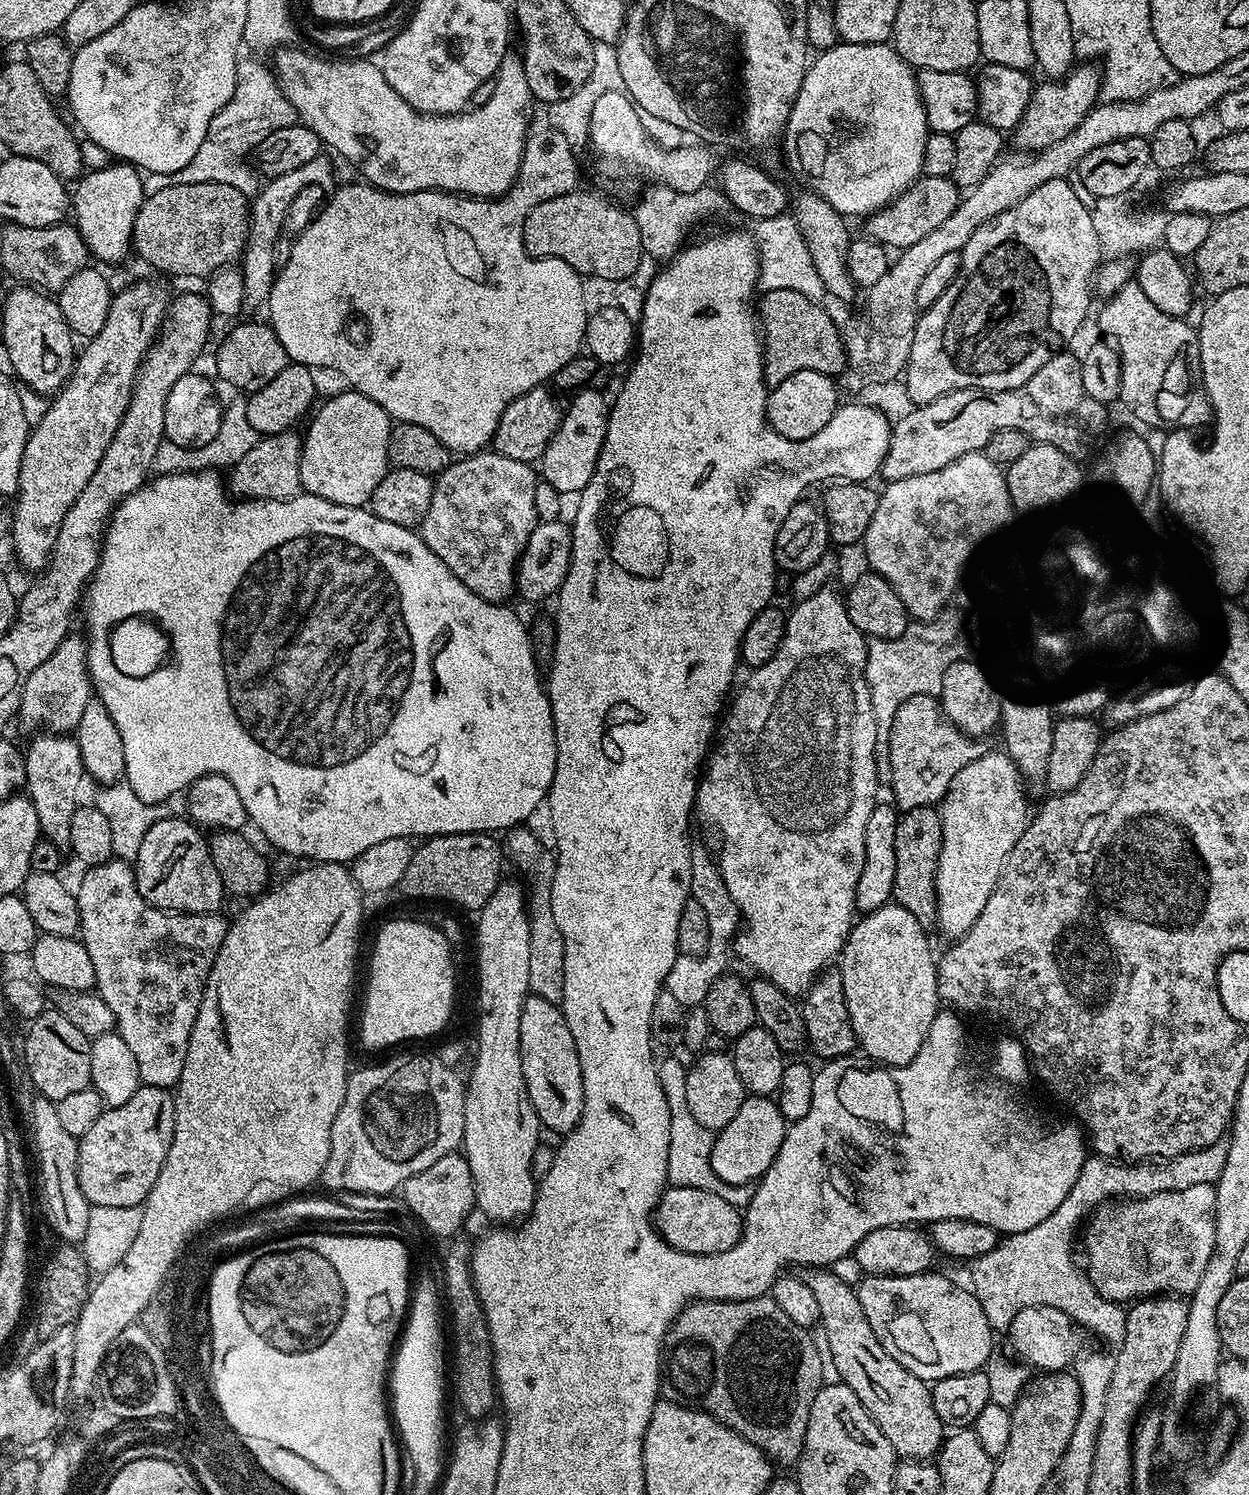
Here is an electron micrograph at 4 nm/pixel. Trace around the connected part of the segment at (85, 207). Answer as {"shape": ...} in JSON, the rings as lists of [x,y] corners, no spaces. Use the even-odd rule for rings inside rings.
{"shape":[[[114,162],[107,168],[89,171],[75,181],[70,196],[70,208],[76,212],[74,227],[86,242],[89,253],[108,264],[124,260],[133,251],[132,231],[138,218],[138,210],[144,205],[145,177],[127,162]]]}

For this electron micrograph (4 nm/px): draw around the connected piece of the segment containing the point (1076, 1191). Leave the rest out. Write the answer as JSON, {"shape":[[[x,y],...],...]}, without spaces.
{"shape":[[[1211,1144],[1197,1152],[1187,1152],[1167,1162],[1113,1162],[1108,1158],[1085,1159],[1078,1174],[1078,1182],[1070,1190],[1068,1199],[1061,1200],[1058,1210],[1040,1224],[1025,1232],[1005,1235],[996,1248],[967,1261],[968,1291],[974,1293],[993,1330],[1007,1330],[1012,1320],[1030,1306],[1054,1306],[1079,1324],[1081,1329],[1093,1332],[1100,1340],[1119,1346],[1126,1334],[1127,1311],[1117,1301],[1107,1300],[1072,1261],[1072,1227],[1079,1222],[1075,1200],[1104,1202],[1109,1198],[1139,1198],[1155,1192],[1177,1192],[1199,1184],[1215,1185],[1226,1162],[1227,1147]]]}

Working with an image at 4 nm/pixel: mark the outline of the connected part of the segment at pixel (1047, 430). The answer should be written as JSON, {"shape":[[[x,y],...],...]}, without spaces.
{"shape":[[[1061,350],[1036,371],[1026,383],[1014,390],[1005,392],[981,392],[979,390],[954,390],[945,396],[931,400],[929,404],[916,406],[912,413],[892,424],[890,446],[883,462],[880,464],[879,475],[891,482],[910,478],[914,474],[930,474],[930,470],[942,470],[942,466],[950,466],[962,454],[979,452],[986,446],[990,434],[998,430],[1018,430],[1028,436],[1029,441],[1037,444],[1049,444],[1066,455],[1080,458],[1080,455],[1099,438],[1108,424],[1109,409],[1090,394],[1086,394],[1086,386],[1082,386],[1082,370],[1079,359],[1071,356],[1068,350]]]}

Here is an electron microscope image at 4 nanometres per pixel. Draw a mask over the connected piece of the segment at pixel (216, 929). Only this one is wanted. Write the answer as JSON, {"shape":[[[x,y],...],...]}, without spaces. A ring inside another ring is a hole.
{"shape":[[[124,858],[117,859],[115,864],[116,876],[84,880],[80,888],[75,889],[76,905],[80,910],[78,936],[84,941],[90,962],[94,962],[95,991],[116,1016],[115,1031],[119,1032],[126,1046],[130,1046],[130,1054],[134,1054],[138,1062],[141,1081],[156,1088],[171,1089],[180,1080],[192,1032],[189,1017],[180,1015],[192,1000],[188,992],[199,993],[205,985],[209,965],[223,944],[226,921],[220,914],[177,914],[147,904],[136,885],[133,865]],[[151,984],[173,984],[176,988],[152,989]]]}

